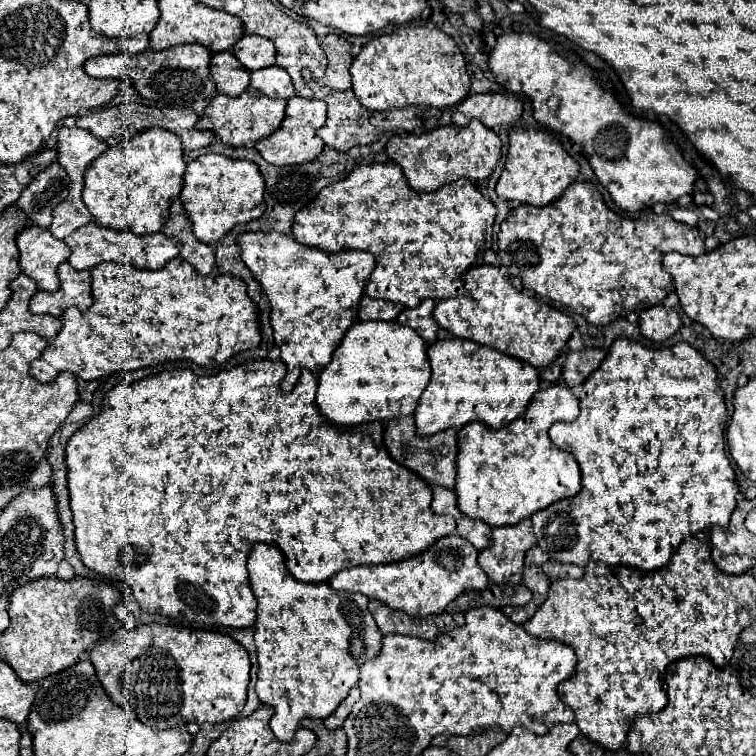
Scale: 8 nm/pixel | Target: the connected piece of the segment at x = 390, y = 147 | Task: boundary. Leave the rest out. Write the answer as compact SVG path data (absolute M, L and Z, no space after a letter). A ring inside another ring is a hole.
M472 120L464 128L442 126L434 128L426 134L408 134L408 136L394 136L386 144L388 158L398 164L408 180L408 184L418 192L434 192L458 178L468 180L486 180L498 160L500 160L502 142L494 130L486 128L480 120ZM456 152L456 154L452 154Z

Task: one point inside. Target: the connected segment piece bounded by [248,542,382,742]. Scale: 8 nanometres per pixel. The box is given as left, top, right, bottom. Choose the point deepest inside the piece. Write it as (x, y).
(312, 640)

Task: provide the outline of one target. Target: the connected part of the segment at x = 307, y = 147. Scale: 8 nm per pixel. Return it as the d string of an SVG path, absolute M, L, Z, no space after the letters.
M294 96L288 100L286 116L280 124L280 128L270 136L256 144L256 150L262 154L262 158L270 164L284 166L284 164L306 164L312 162L324 148L324 142L316 136L316 130L326 122L326 106L322 100L306 100L300 96Z

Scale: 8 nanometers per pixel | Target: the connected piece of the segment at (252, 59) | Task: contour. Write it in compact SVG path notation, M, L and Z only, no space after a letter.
M244 34L232 48L232 54L236 56L236 60L250 72L260 70L260 68L268 68L274 66L274 56L276 50L272 48L272 42L262 38L262 36L254 36L254 34Z

